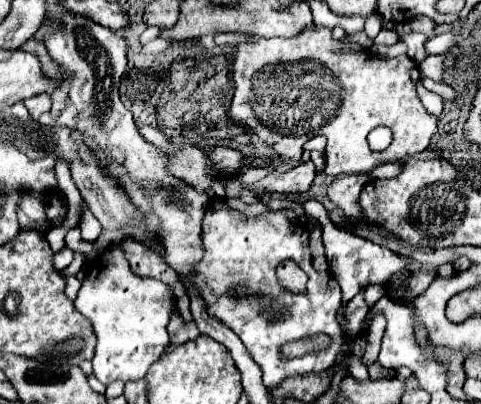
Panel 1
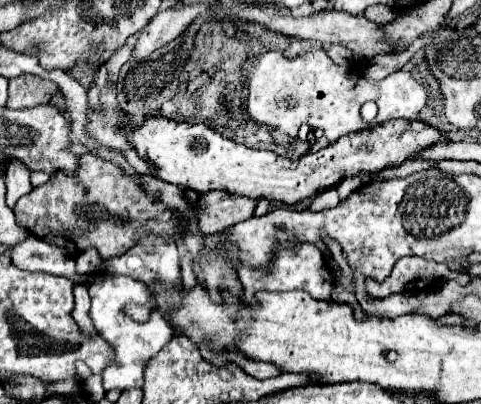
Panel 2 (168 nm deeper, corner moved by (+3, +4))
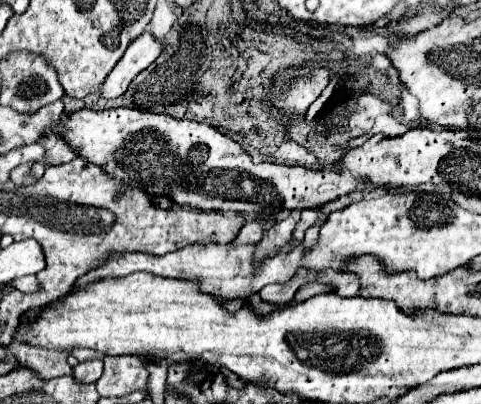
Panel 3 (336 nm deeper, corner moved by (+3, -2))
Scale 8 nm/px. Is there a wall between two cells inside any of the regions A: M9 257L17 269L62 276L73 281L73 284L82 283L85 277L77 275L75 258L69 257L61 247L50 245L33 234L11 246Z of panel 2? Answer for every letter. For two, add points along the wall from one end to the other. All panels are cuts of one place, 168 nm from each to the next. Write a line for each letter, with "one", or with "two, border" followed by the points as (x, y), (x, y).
A: one

